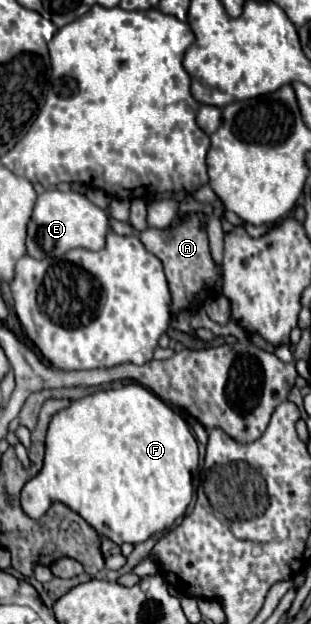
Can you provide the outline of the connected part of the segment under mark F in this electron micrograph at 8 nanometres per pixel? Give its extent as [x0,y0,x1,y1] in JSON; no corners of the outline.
[22,384,198,544]

